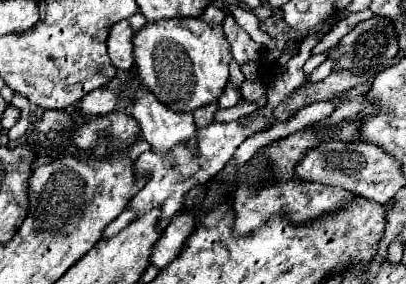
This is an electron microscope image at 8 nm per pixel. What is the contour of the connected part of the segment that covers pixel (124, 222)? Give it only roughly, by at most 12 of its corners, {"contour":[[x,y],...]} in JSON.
{"contour":[[125,209],[105,231],[111,237],[135,219],[133,209]]}

